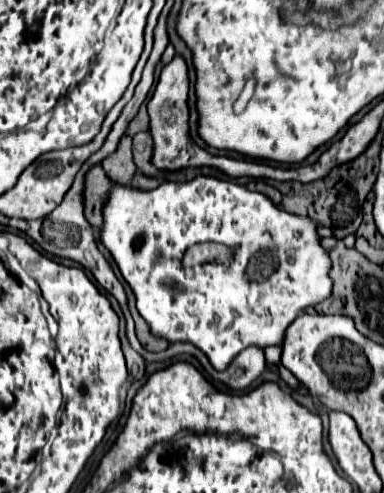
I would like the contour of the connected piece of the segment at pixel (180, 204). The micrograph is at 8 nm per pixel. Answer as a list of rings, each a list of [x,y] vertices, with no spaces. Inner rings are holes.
[[[197,176],[185,184],[163,182],[151,192],[115,184],[109,192],[103,218],[101,240],[135,292],[137,310],[147,320],[151,332],[169,342],[195,344],[199,350],[207,352],[209,362],[217,370],[225,370],[231,360],[251,344],[259,348],[281,344],[287,326],[303,308],[331,296],[331,260],[327,250],[319,246],[317,224],[309,218],[287,214],[267,196],[251,192],[235,182]],[[199,242],[219,242],[235,248],[235,252],[231,260],[223,264],[207,262],[201,268],[183,268],[183,254],[189,246]]]

